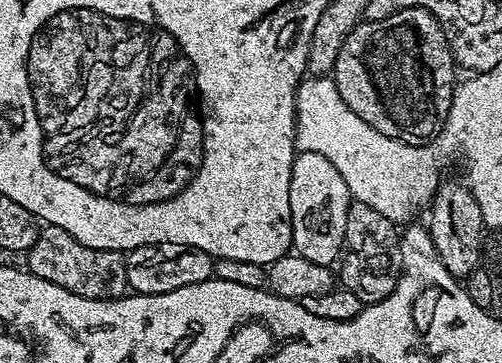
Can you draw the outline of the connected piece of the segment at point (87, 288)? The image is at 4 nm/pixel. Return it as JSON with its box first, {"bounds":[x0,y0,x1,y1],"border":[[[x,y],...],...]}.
{"bounds":[27,225,129,299],"border":[[[45,225],[38,230],[37,243],[28,251],[27,259],[27,269],[35,273],[35,277],[43,277],[43,281],[51,281],[51,285],[63,285],[63,289],[79,297],[119,299],[129,291],[125,255],[122,252],[91,249],[58,227]]]}

